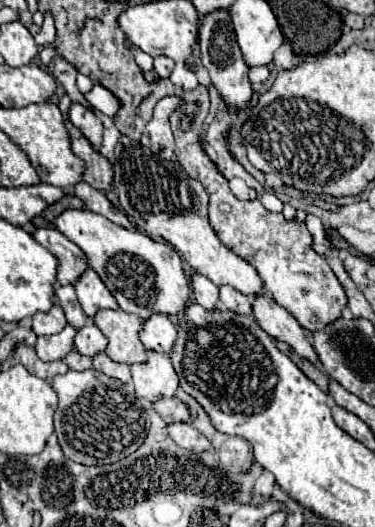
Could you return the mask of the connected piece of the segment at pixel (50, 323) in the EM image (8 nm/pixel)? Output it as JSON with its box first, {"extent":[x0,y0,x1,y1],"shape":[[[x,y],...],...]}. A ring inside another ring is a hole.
{"extent":[32,304,66,336],"shape":[[[54,304],[54,308],[50,312],[38,312],[32,318],[32,330],[36,336],[52,336],[58,334],[62,328],[66,326],[64,320],[64,312],[60,312],[60,306]]]}

